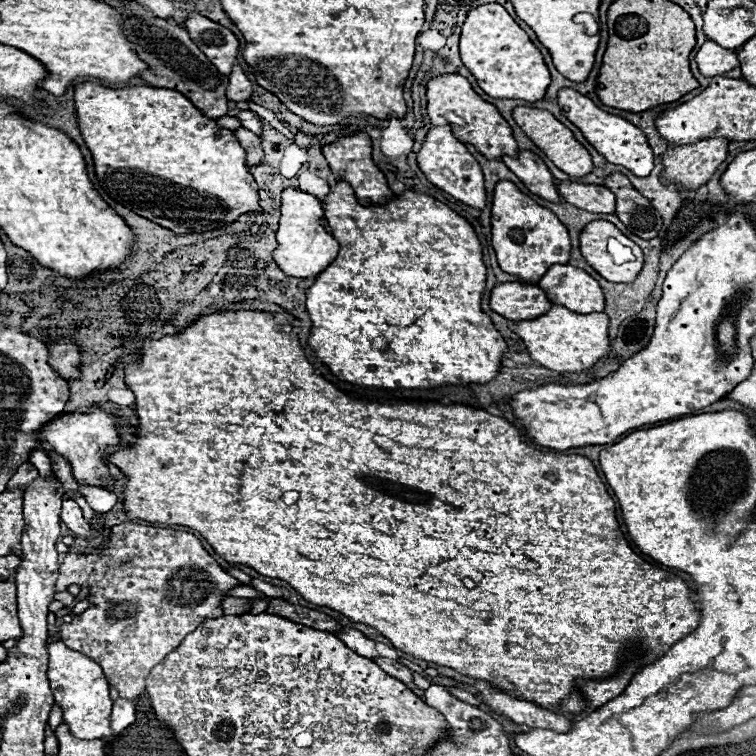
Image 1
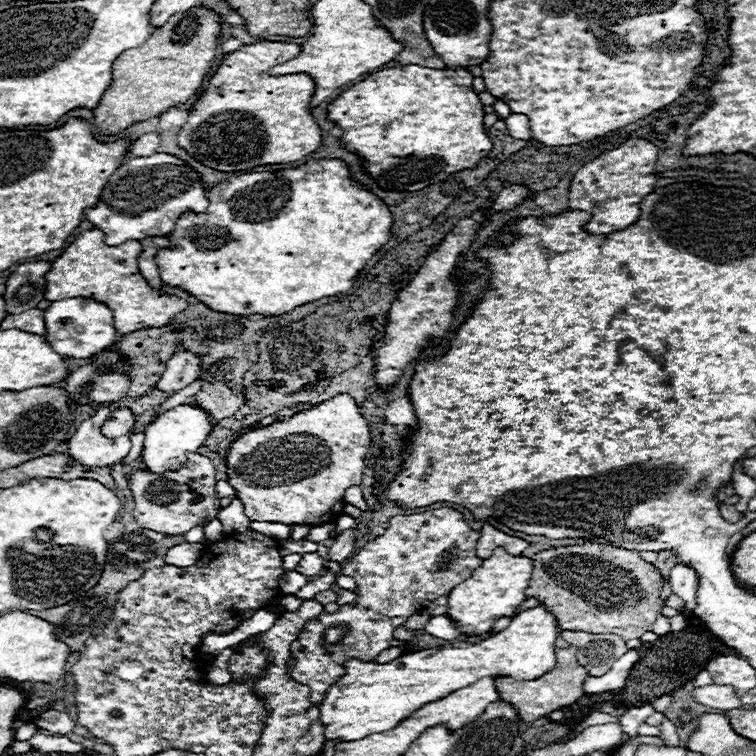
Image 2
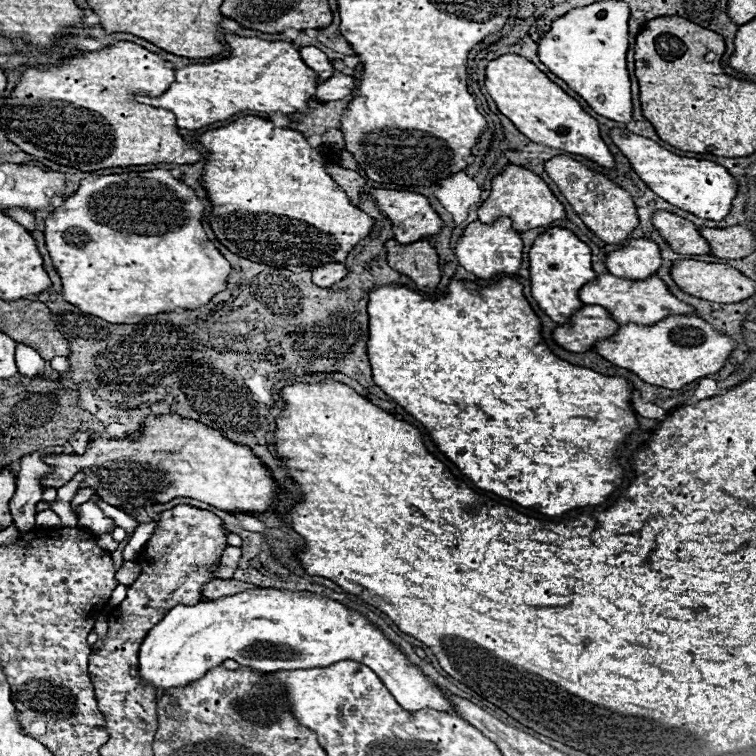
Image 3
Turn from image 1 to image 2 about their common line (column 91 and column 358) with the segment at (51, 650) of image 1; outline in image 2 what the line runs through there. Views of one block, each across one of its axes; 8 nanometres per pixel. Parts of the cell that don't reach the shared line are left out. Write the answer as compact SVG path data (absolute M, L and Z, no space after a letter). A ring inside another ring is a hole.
M544 606L530 608L510 622L502 632L476 644L454 642L420 652L402 654L386 664L346 660L346 674L330 686L320 702L320 720L326 728L326 740L352 742L370 734L386 732L400 720L410 716L422 704L448 696L454 690L474 684L484 676L512 676L516 680L532 680L548 672L556 664L554 640L558 638L556 618Z

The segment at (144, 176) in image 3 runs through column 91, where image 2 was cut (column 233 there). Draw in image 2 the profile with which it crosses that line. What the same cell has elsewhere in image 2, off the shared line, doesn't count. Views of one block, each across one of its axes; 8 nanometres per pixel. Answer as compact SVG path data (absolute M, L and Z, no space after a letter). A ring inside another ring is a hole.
M320 158L320 160L310 160L310 162L306 162L298 168L290 168L290 170L250 172L250 174L242 174L242 176L236 176L236 178L228 178L228 180L220 182L218 186L214 186L212 190L208 190L208 200L210 200L210 206L204 214L184 214L182 218L178 218L176 228L170 234L170 240L174 242L174 248L160 250L158 256L156 256L156 264L158 264L162 280L166 284L178 286L178 288L190 292L192 296L202 300L212 310L224 312L224 314L280 316L280 314L292 312L294 308L298 308L302 304L346 292L346 290L352 288L354 278L360 274L360 270L366 266L366 262L390 240L392 212L388 212L388 208L384 206L384 202L376 194L372 194L370 190L366 190L366 186L356 182L350 176L348 164L338 160L338 158Z

